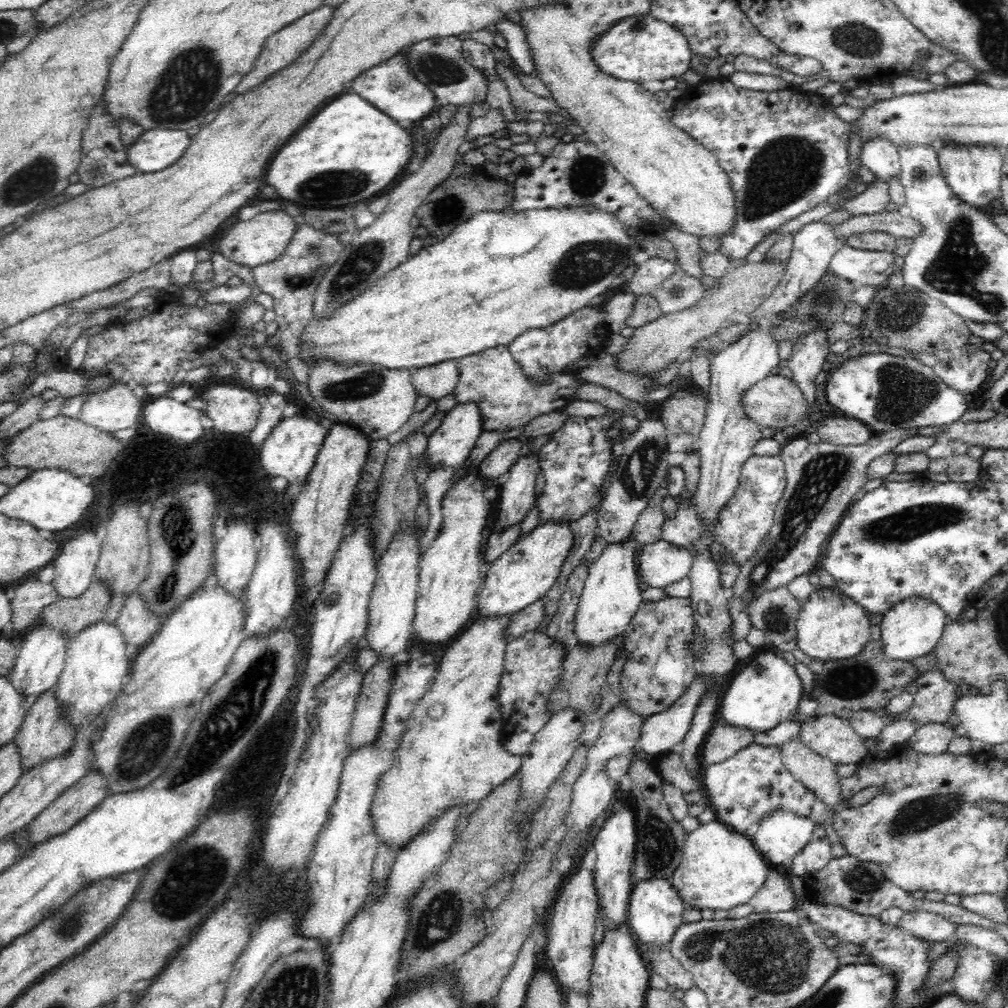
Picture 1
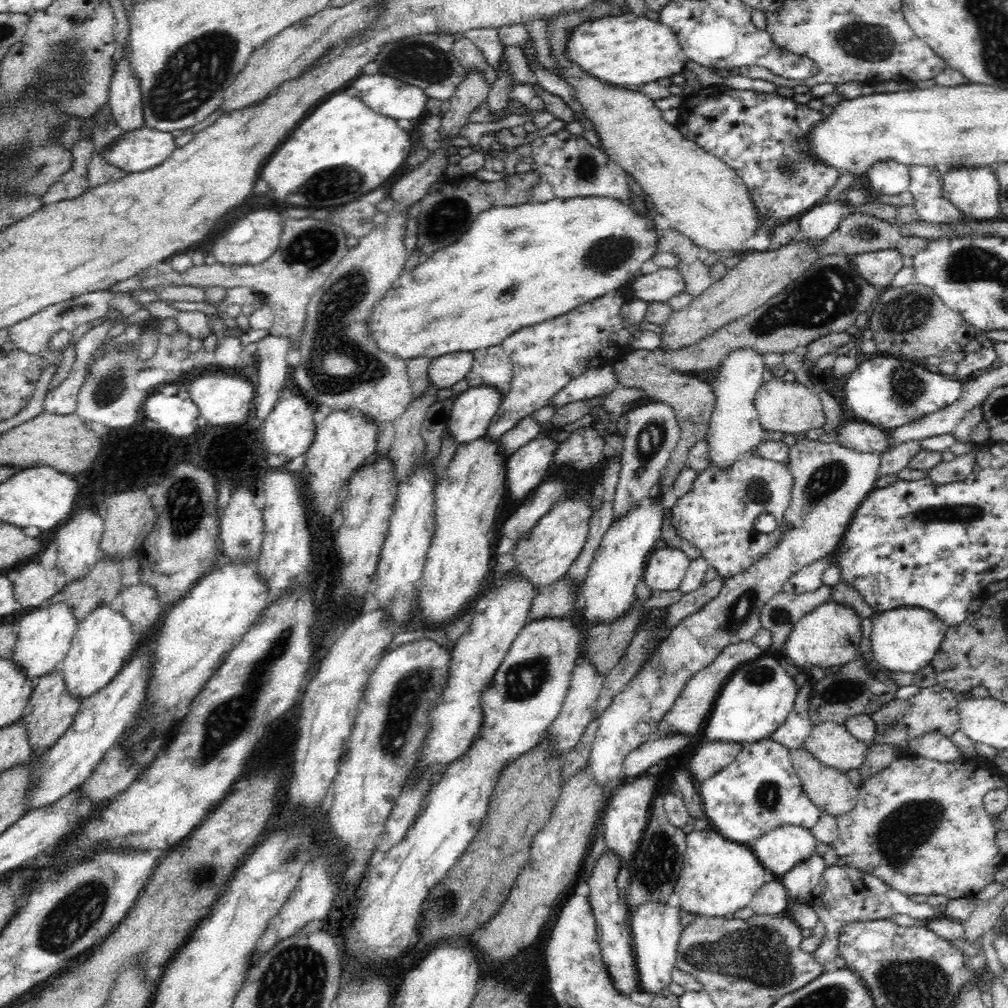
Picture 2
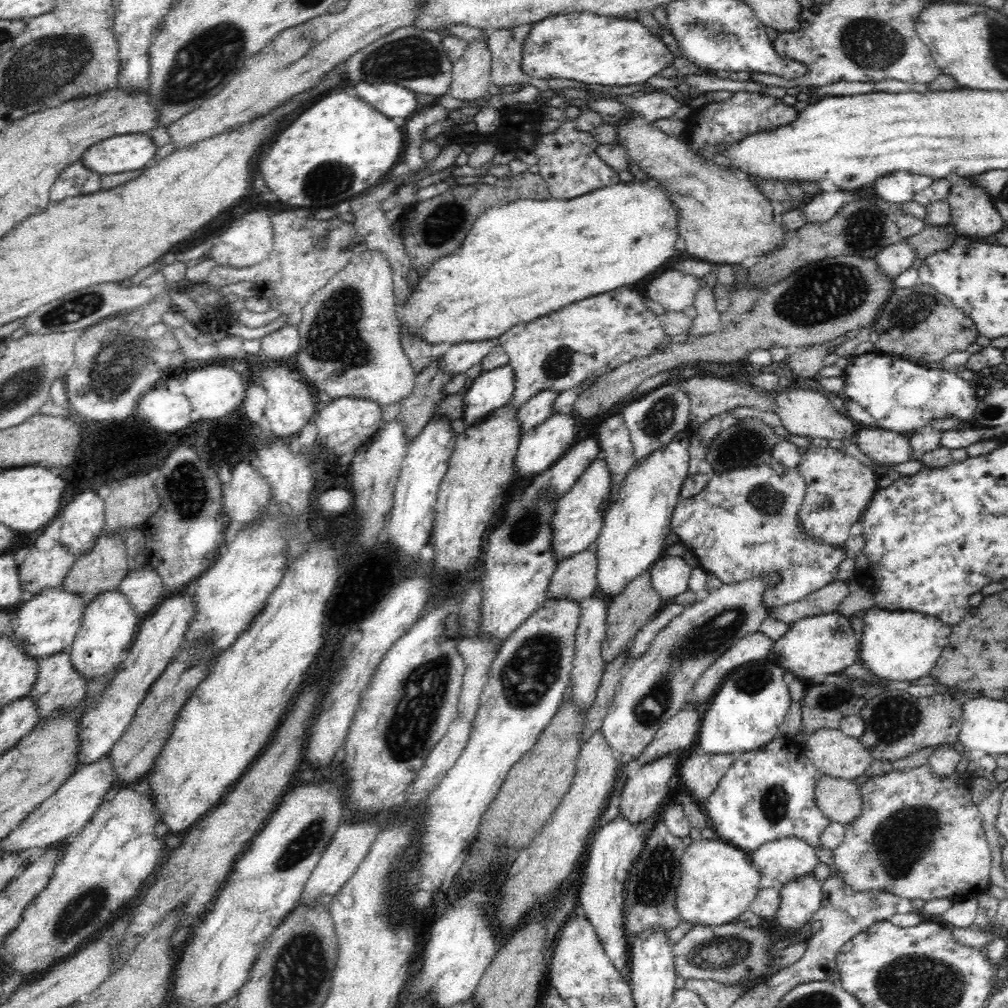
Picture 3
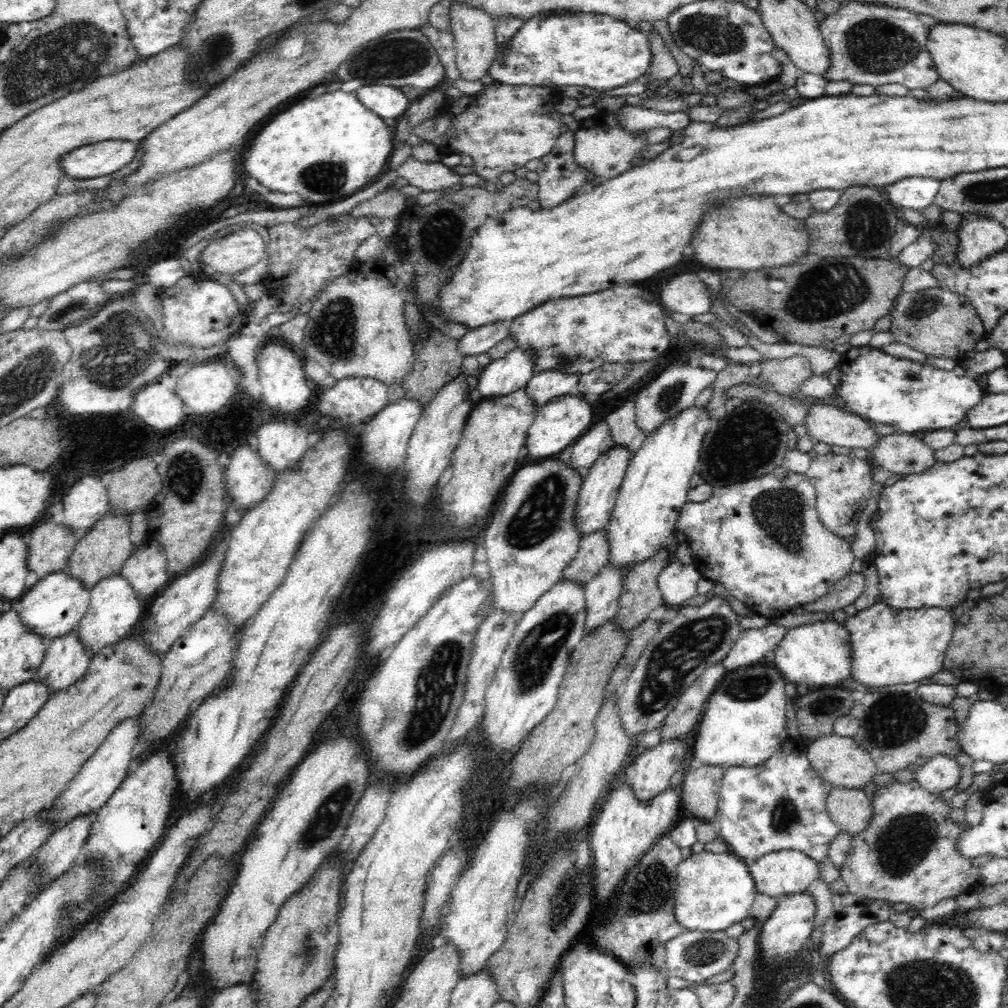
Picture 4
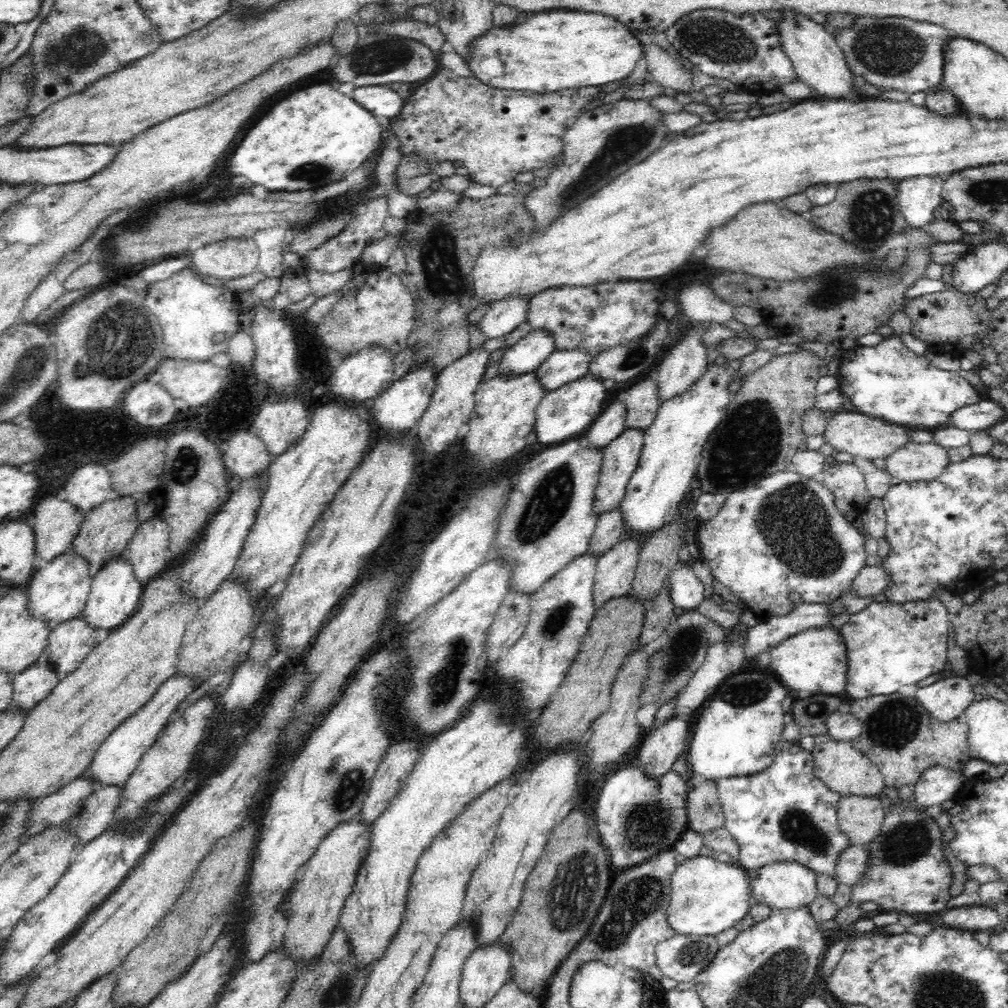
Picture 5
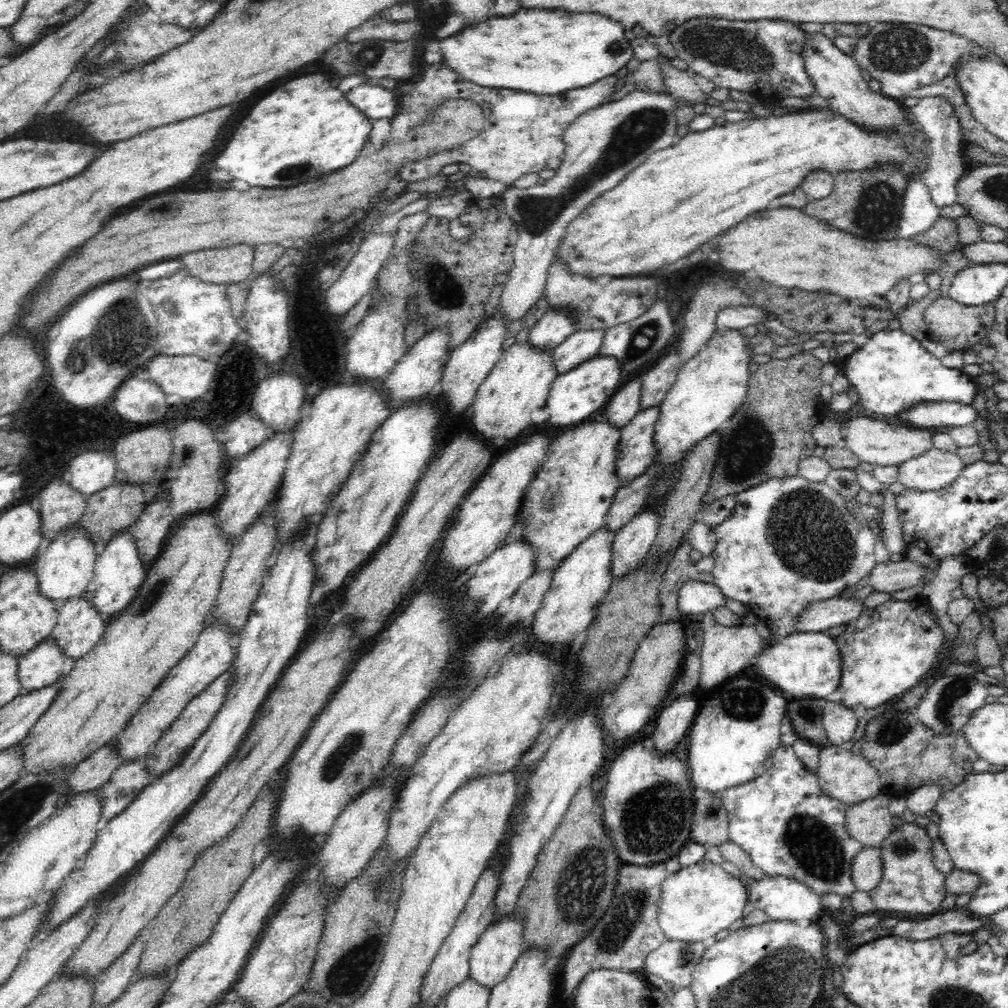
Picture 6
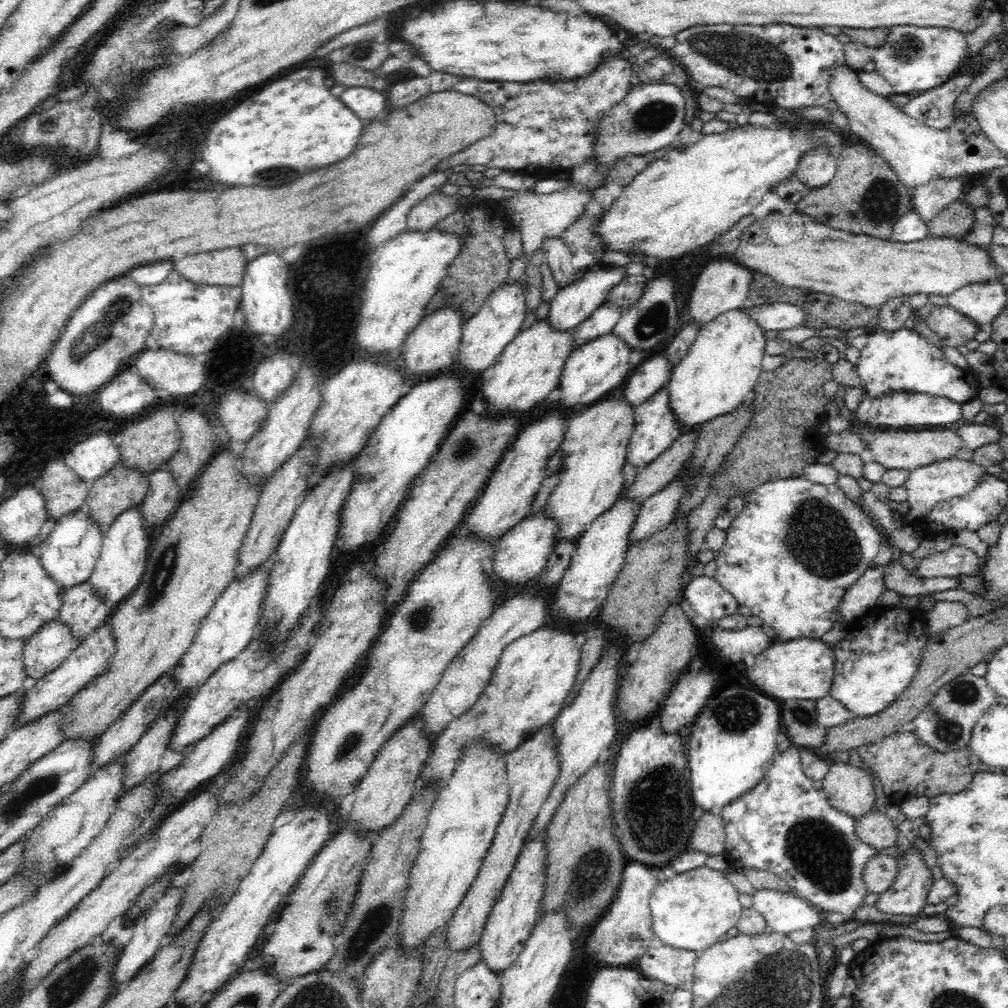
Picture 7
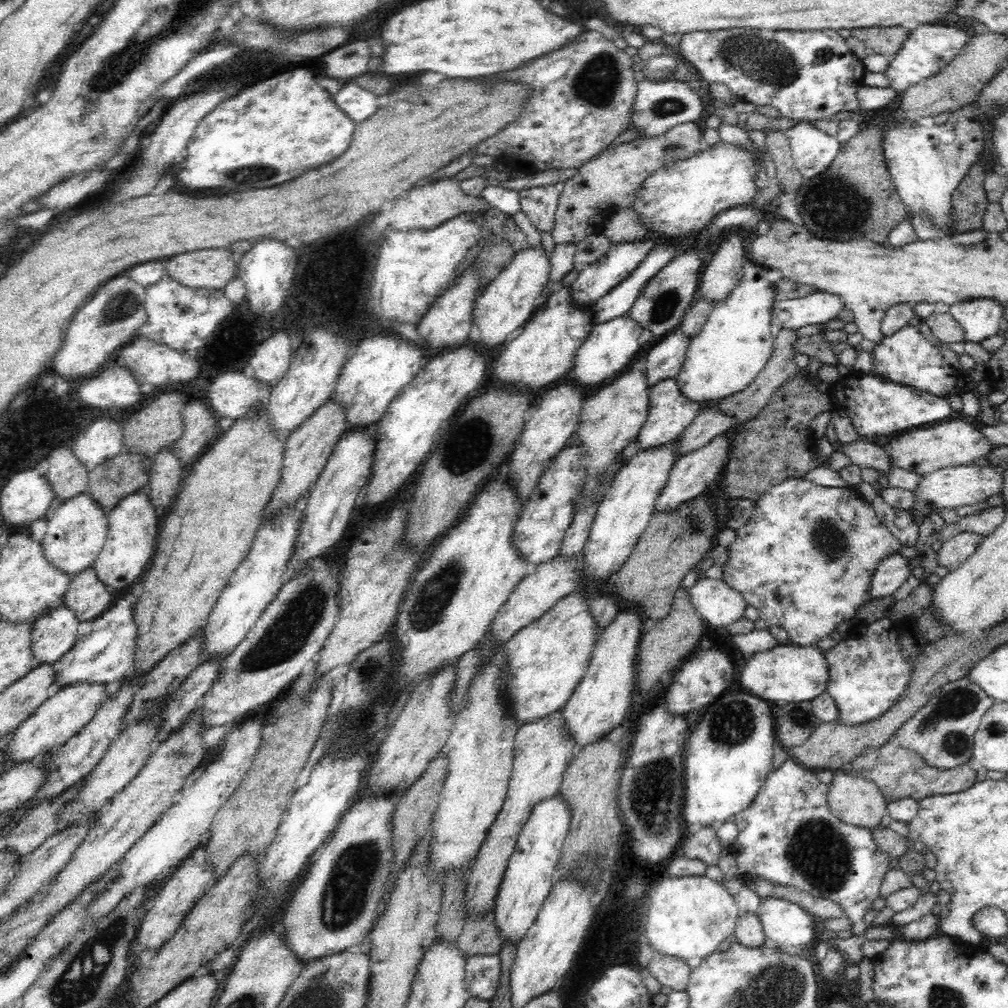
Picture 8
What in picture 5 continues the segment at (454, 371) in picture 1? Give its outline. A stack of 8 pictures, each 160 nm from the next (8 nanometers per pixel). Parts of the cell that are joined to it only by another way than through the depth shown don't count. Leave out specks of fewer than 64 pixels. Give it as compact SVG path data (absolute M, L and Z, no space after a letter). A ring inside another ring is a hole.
M522 296L504 297L494 301L480 320L478 328L487 339L504 338L527 320L529 304L530 299Z

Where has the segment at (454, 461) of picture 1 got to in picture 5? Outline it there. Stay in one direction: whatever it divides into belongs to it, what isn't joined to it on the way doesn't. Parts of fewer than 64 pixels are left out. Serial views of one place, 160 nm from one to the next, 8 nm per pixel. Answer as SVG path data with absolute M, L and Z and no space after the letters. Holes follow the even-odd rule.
M534 330L504 351L498 375L523 375L537 368L556 350L554 334Z

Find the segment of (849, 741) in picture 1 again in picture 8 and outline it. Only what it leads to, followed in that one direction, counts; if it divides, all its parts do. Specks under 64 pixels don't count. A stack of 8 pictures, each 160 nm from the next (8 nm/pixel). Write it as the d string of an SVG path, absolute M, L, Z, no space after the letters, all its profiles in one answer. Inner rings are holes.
M834 771L828 791L831 813L846 824L870 829L887 814L887 803L878 785L856 772Z

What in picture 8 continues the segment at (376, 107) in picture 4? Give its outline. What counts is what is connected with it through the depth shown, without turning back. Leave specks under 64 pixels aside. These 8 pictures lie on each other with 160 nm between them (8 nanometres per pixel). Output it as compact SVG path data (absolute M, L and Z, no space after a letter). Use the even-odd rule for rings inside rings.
M350 82L346 84L338 94L334 94L334 102L338 104L338 108L342 112L346 112L354 122L364 122L366 118L370 118L376 110L376 96L364 88L360 88L358 84Z

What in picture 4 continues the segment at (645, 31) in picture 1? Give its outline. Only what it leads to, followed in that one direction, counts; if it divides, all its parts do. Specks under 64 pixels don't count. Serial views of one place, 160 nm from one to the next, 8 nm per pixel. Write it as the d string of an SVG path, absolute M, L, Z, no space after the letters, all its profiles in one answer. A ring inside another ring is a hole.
M560 12L526 20L505 47L497 49L497 55L487 74L490 74L494 82L505 85L552 86L556 90L561 86L588 86L597 91L606 91L630 84L639 76L643 76L647 73L651 58L649 37L628 23L616 20L613 16Z

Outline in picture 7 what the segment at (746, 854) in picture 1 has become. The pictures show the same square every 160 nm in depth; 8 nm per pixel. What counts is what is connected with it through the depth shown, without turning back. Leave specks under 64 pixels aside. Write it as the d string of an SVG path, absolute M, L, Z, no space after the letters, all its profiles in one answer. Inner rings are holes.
M704 866L677 874L672 879L662 878L649 898L652 928L658 943L678 950L700 954L717 944L730 928L734 928L744 910L738 901L739 892L729 881L727 872Z

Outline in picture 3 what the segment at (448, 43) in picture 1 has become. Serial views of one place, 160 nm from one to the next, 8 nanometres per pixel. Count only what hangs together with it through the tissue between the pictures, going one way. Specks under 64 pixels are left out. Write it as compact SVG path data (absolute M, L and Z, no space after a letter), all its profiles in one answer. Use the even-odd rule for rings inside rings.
M397 28L355 52L346 62L346 78L350 82L392 82L414 93L439 97L449 92L453 79L453 62L448 60L441 41L442 32L415 28ZM414 34L414 36L408 36ZM396 74L404 78L396 78Z

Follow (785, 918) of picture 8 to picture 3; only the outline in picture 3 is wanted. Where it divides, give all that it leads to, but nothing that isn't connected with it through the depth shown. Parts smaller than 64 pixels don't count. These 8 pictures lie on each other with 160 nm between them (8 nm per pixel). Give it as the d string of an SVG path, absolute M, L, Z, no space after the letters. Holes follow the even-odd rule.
M797 836L770 840L751 851L749 857L761 876L778 880L783 885L813 874L819 862L816 848Z

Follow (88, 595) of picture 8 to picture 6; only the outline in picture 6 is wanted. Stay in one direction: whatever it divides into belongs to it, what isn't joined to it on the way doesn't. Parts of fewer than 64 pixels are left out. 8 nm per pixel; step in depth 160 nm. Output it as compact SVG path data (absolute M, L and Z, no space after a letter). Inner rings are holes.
M82 596L69 598L58 609L51 638L58 643L70 665L88 654L102 640L107 624Z

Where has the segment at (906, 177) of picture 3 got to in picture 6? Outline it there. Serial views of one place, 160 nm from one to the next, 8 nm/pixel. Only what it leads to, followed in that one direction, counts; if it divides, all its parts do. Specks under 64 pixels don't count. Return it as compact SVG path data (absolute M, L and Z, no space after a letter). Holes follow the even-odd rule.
M917 174L910 176L903 199L897 237L910 239L910 236L924 233L940 217L938 207L932 203L928 186L924 185Z

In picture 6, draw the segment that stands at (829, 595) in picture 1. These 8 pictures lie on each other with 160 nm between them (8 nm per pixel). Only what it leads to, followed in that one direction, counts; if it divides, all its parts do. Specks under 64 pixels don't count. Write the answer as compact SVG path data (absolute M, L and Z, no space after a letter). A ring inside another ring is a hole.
M825 632L792 633L776 642L769 643L758 656L760 676L768 686L780 690L786 696L796 698L822 698L826 700L830 694L839 689L842 678L842 660L836 639Z

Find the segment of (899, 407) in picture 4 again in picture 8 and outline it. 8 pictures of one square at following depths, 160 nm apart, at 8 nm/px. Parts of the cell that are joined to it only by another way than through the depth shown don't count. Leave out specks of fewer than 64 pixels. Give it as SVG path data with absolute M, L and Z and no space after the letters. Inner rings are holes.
M904 326L893 336L886 336L876 344L871 371L874 375L892 382L914 387L919 391L946 398L948 395L962 395L966 387L967 376L944 360L943 354L934 347L922 334L918 327Z

